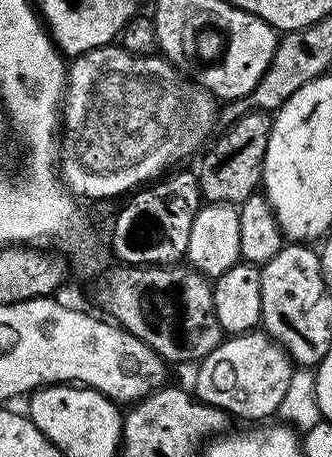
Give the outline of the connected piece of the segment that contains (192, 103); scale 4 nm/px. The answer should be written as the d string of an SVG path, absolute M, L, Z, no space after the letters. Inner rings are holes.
M108 45L74 56L61 100L61 136L67 154L63 163L61 159L61 179L66 190L75 197L111 199L150 184L166 163L173 162L190 145L194 135L214 121L215 106L214 95L184 77L162 54L134 55L121 45Z

